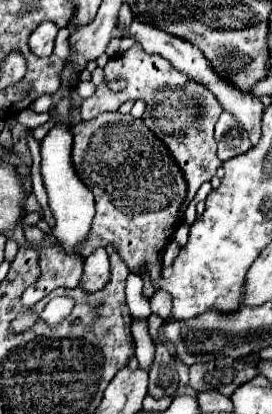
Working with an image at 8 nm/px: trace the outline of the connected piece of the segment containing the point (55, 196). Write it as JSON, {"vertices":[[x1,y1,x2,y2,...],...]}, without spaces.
{"vertices":[[64,97,58,103,58,115,52,117,56,121,56,127,42,139,40,153,42,153,42,179,44,187,48,191,48,203,56,219,54,235,58,237,58,243,66,247,68,253,74,253,74,247,86,239,92,219,94,219,94,197,88,191,88,187,80,181,80,177,74,173,72,165,72,133,68,125,68,107,72,99]]}

